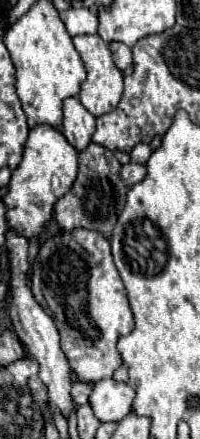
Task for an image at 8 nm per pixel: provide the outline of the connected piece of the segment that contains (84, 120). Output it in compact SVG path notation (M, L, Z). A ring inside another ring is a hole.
M67 97L63 101L63 123L61 125L63 125L63 135L77 151L83 151L91 143L91 135L95 133L95 117L81 105L77 97Z

